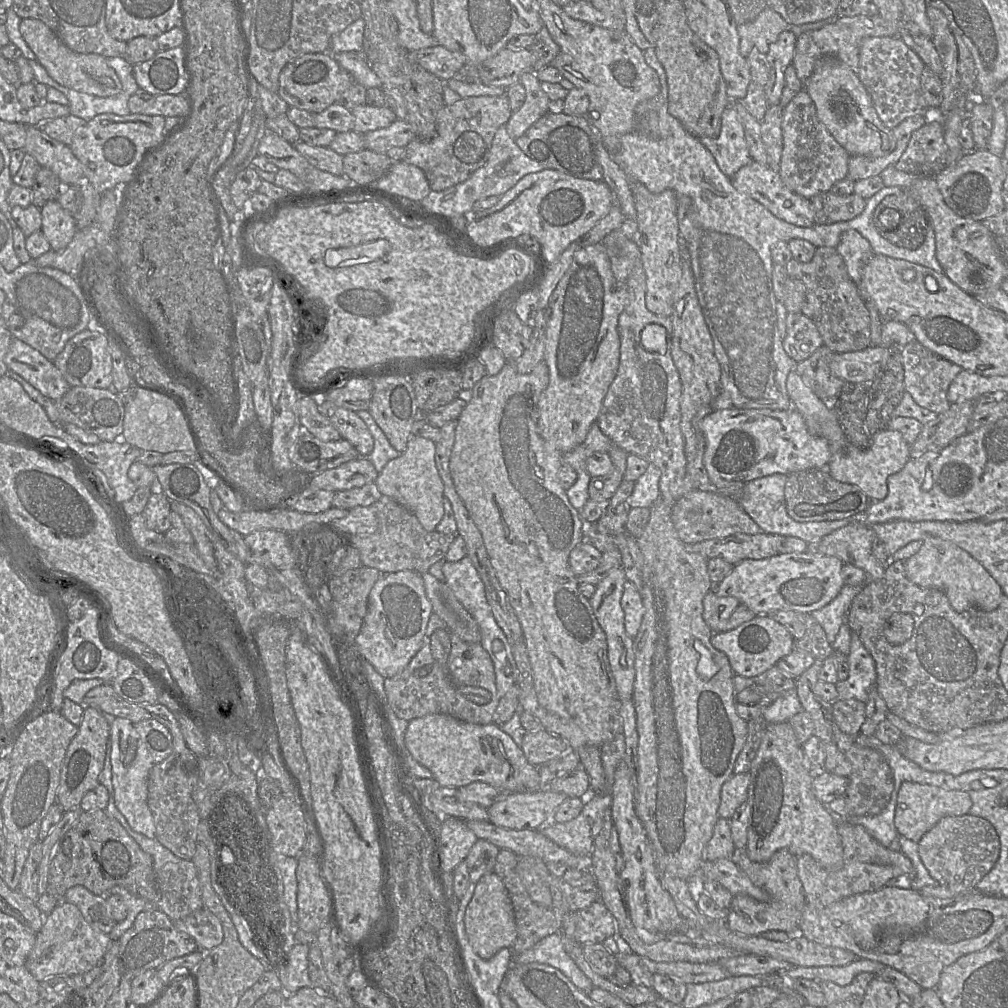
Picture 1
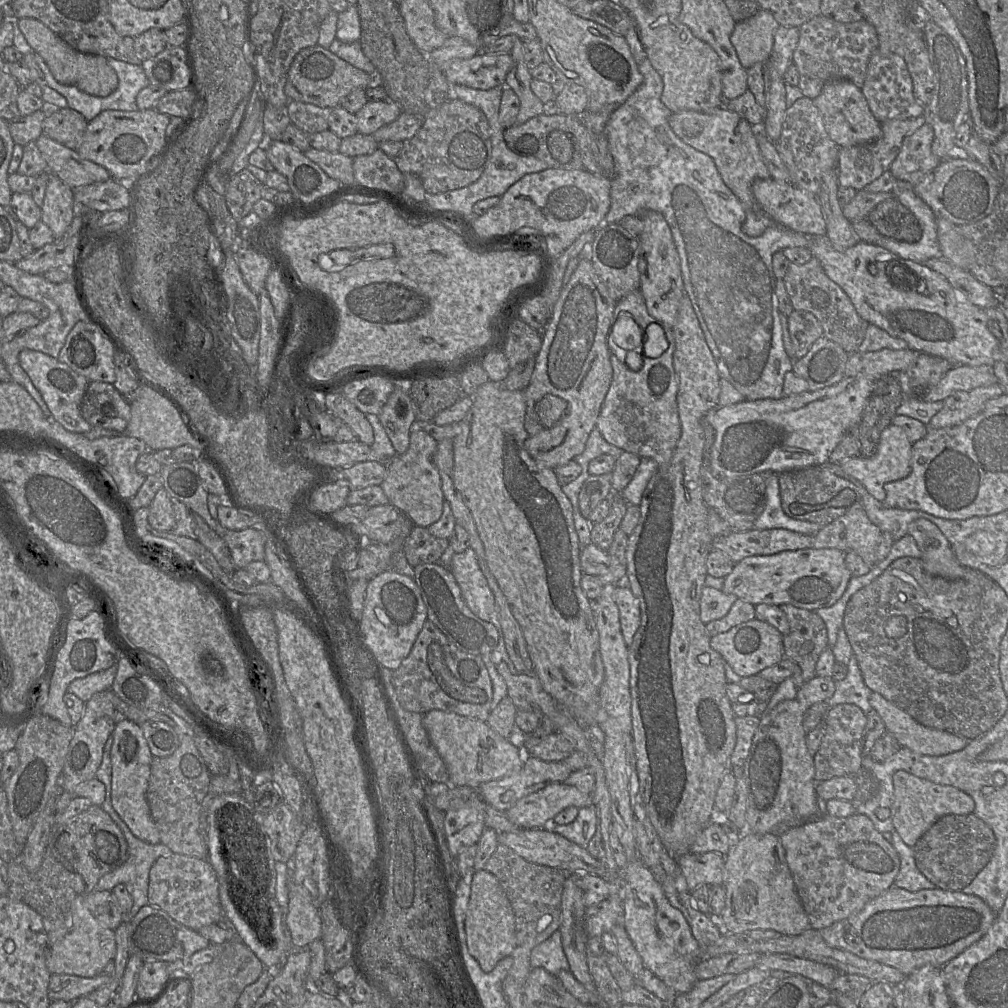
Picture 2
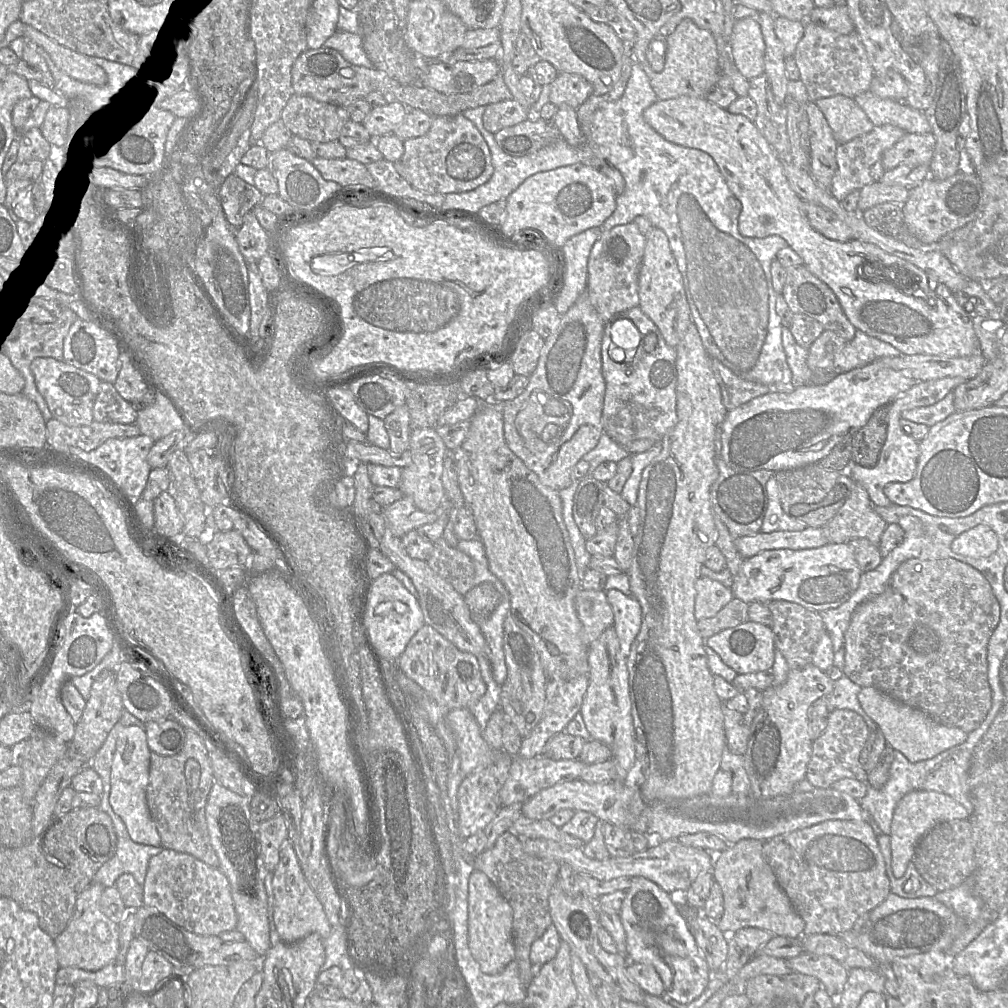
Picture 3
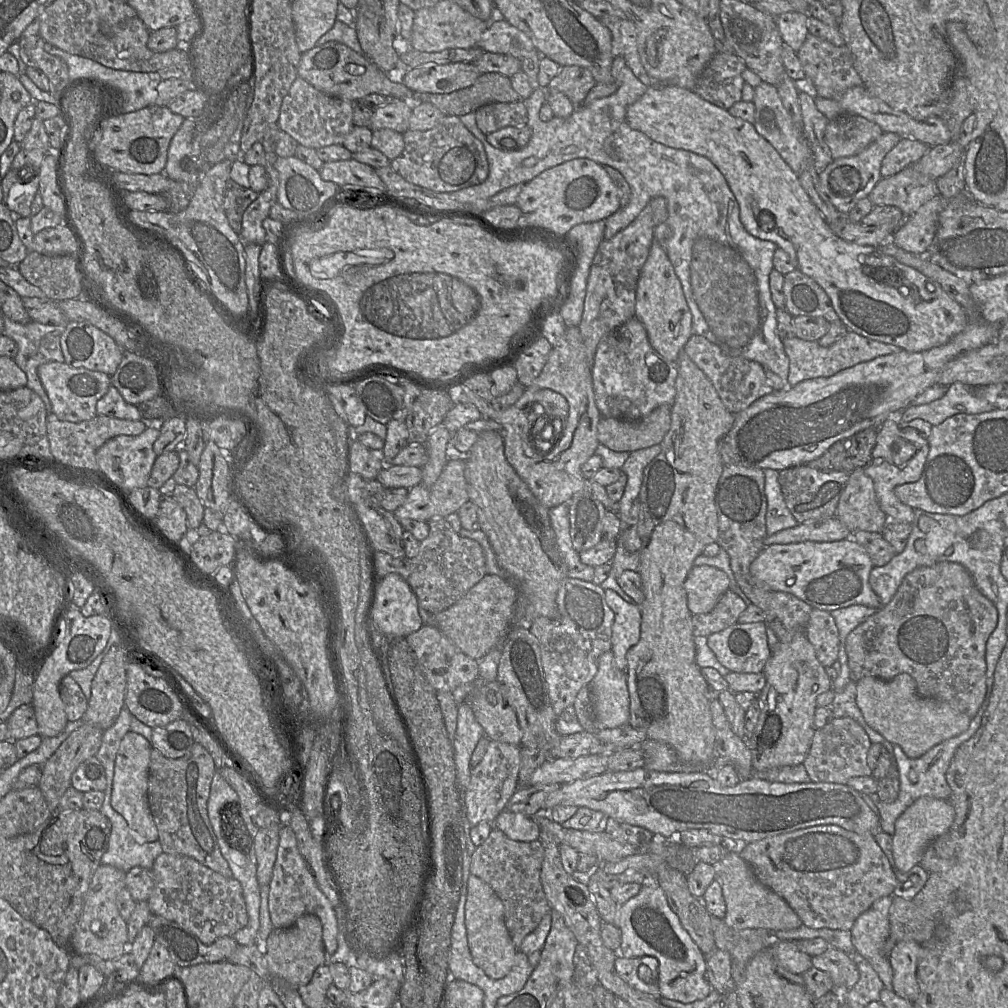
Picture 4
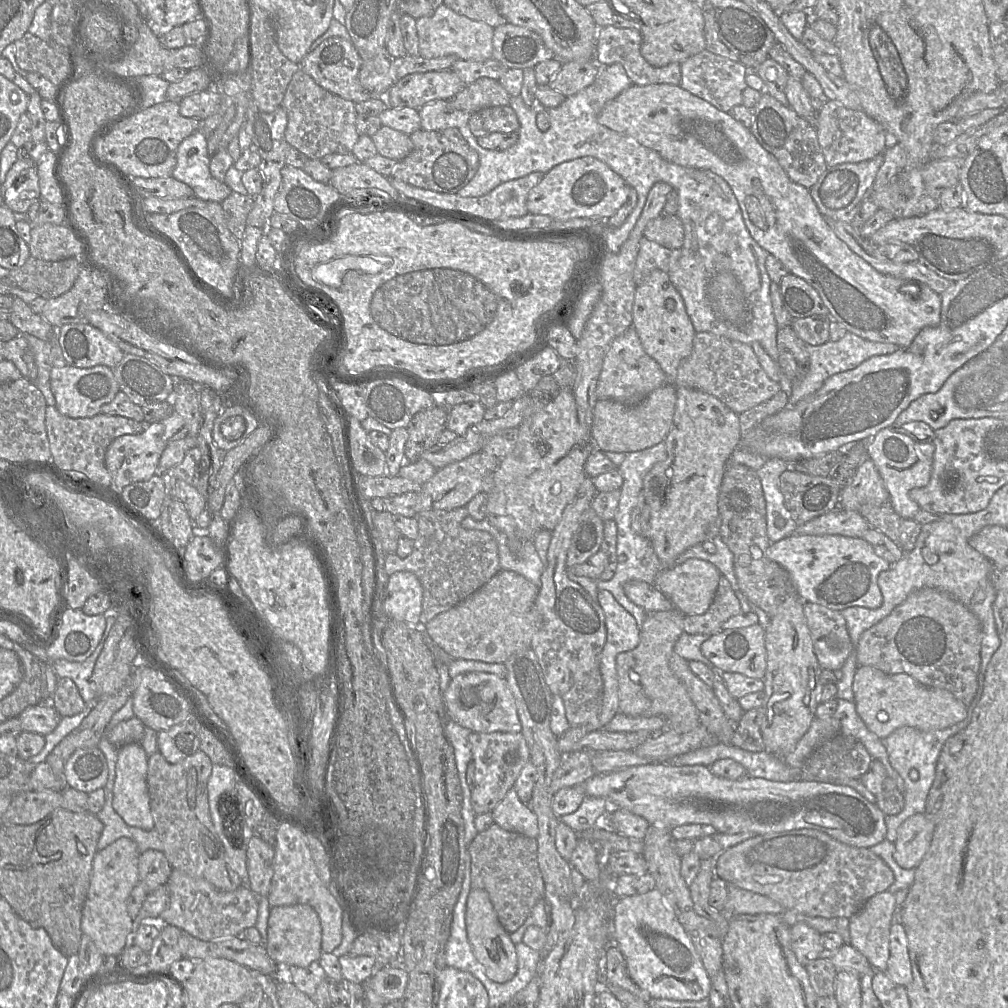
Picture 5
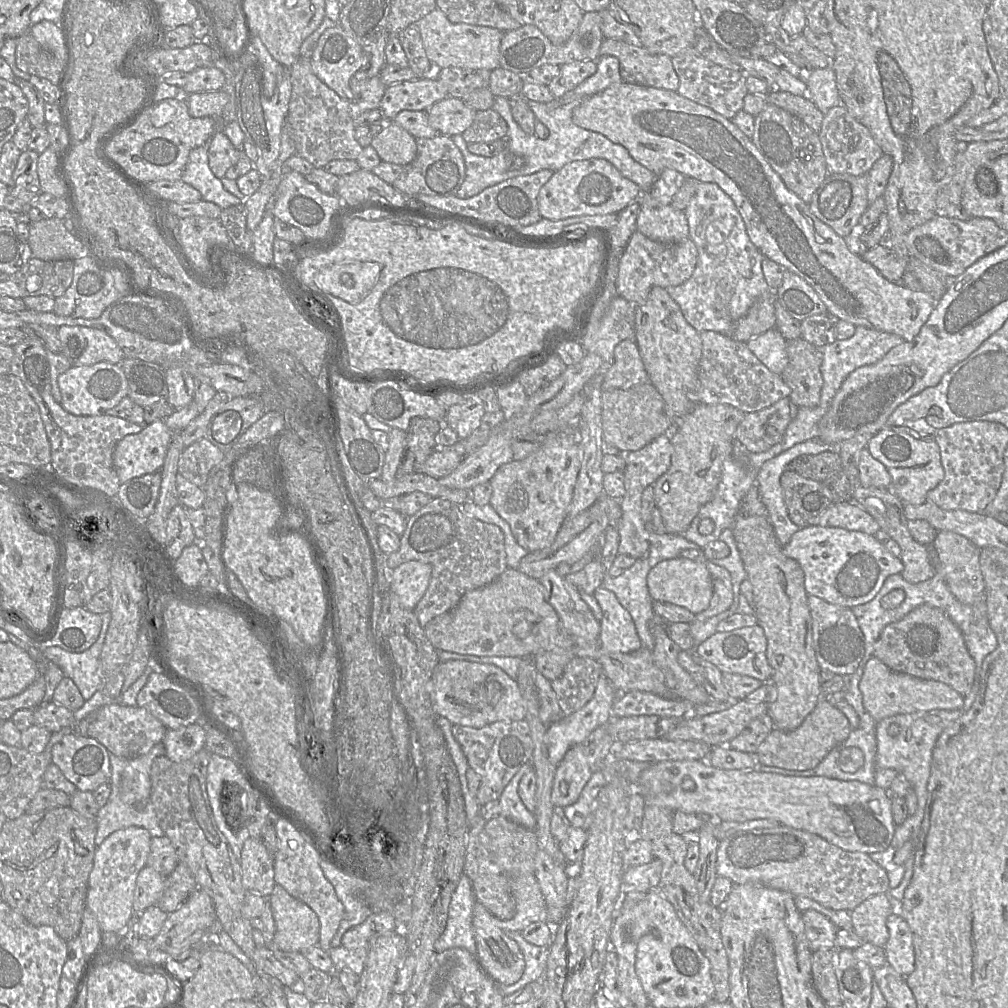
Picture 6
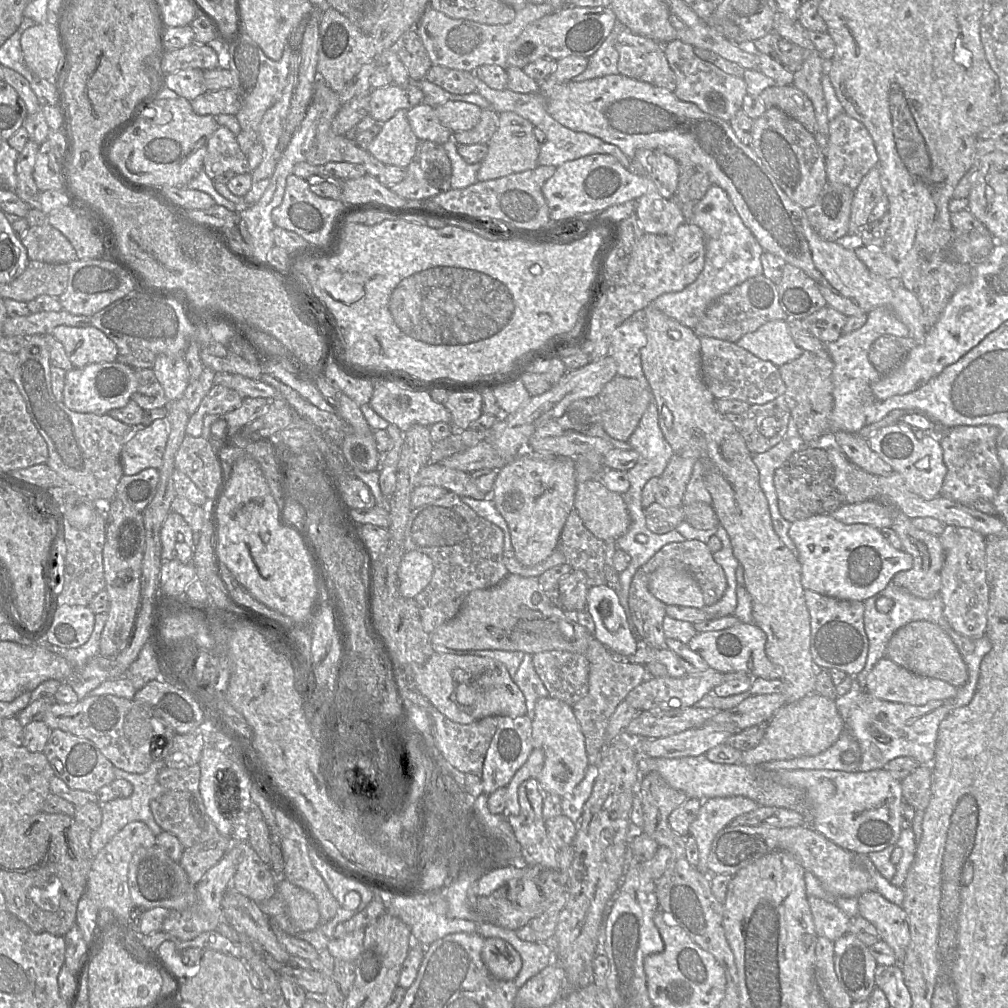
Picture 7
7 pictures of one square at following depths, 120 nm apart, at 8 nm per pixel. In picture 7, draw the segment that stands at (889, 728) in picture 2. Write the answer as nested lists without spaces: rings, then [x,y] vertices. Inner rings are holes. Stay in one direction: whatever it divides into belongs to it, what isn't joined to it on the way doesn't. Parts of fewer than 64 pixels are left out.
[[[887,657],[880,659],[869,672],[865,689],[876,698],[911,705],[952,698],[957,692],[948,682],[909,672]]]

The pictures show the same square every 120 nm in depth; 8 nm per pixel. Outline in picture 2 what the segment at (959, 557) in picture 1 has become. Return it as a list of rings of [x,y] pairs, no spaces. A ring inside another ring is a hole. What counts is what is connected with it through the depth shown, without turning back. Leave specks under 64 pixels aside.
[[[918,518],[908,525],[908,534],[914,537],[922,552],[923,568],[929,574],[947,579],[975,581],[983,574],[959,562],[947,538],[940,529],[925,518]]]

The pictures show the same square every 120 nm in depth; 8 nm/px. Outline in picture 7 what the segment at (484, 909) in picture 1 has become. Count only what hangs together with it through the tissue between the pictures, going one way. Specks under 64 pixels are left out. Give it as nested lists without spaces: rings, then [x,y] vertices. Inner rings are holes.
[[[486,938],[481,957],[490,974],[498,980],[515,980],[522,968],[518,951],[500,938]]]

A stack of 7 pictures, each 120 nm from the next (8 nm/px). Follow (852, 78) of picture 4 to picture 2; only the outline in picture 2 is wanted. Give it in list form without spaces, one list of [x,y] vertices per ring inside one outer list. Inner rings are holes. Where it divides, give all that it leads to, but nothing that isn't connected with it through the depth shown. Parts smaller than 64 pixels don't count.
[[[817,16],[799,27],[799,40],[793,53],[793,64],[799,72],[799,84],[803,95],[811,100],[822,91],[824,85],[833,80],[846,80],[862,88],[868,64],[873,53],[878,49],[879,41],[875,27],[862,19],[856,22],[842,23],[825,16]]]

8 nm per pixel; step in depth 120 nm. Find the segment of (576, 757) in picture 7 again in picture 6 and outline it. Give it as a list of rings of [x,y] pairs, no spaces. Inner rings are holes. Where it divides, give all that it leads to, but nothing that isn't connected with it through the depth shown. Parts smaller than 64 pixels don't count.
[[[582,743],[572,746],[556,767],[551,793],[554,806],[564,808],[575,803],[591,776]]]

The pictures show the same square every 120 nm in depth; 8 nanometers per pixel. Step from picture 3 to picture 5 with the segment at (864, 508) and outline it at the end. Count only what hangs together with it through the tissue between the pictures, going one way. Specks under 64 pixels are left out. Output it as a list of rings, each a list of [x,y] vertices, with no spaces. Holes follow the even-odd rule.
[[[867,458],[857,469],[851,482],[840,493],[839,507],[859,511],[866,503],[881,505],[889,502],[889,493],[875,464]]]

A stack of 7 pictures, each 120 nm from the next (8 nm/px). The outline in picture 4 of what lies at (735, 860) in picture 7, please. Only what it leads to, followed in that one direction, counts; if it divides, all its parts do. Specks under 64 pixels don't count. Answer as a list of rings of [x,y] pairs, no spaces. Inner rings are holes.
[[[835,824],[798,829],[742,844],[739,855],[751,867],[757,880],[770,888],[795,911],[803,925],[813,928],[849,930],[859,915],[877,899],[893,895],[897,885],[895,874],[871,832],[858,834]]]

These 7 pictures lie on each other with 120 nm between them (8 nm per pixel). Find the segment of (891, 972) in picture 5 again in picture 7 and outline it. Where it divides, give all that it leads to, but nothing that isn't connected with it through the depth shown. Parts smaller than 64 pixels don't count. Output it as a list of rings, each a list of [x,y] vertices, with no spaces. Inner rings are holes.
[[[876,889],[862,893],[857,899],[859,915],[876,927],[880,940],[893,950],[897,962],[902,962],[910,942],[904,908],[886,899]]]

